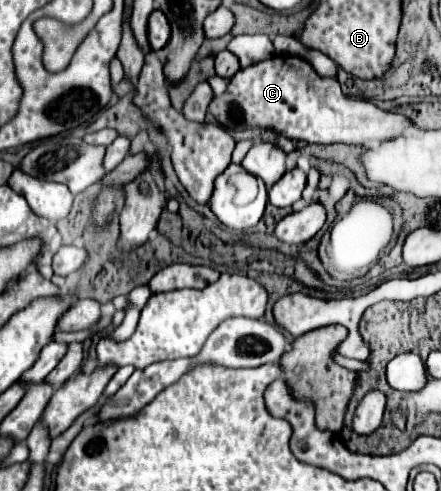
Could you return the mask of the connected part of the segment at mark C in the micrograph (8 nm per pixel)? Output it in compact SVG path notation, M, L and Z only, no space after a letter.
M272 56L268 60L262 60L254 66L248 66L244 70L238 70L232 76L232 82L228 90L222 96L214 96L210 104L210 114L218 120L220 126L226 130L246 130L246 128L260 128L260 130L276 130L284 134L290 140L306 140L308 144L332 144L332 142L344 142L344 144L372 144L372 142L386 142L390 138L402 136L408 132L414 124L404 118L402 114L392 114L386 110L380 110L370 100L358 100L342 94L340 84L334 78L322 78L314 72L314 68L298 58L298 56Z

